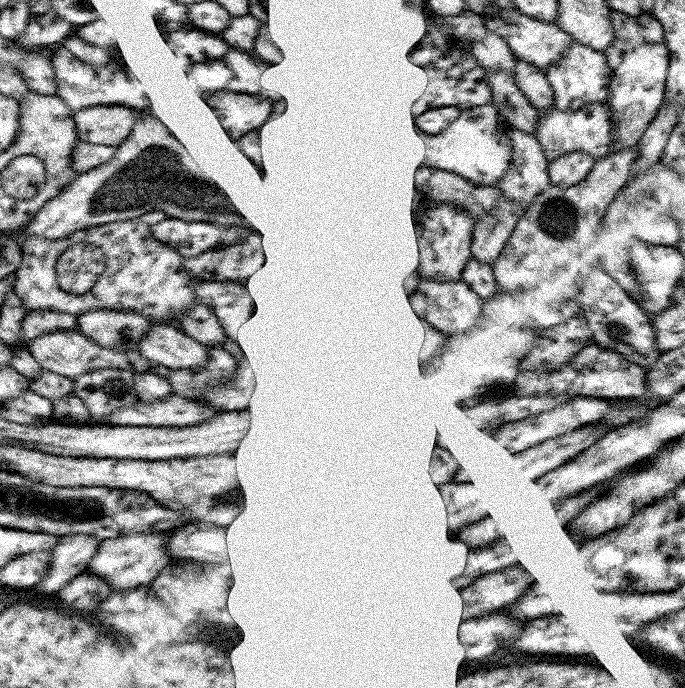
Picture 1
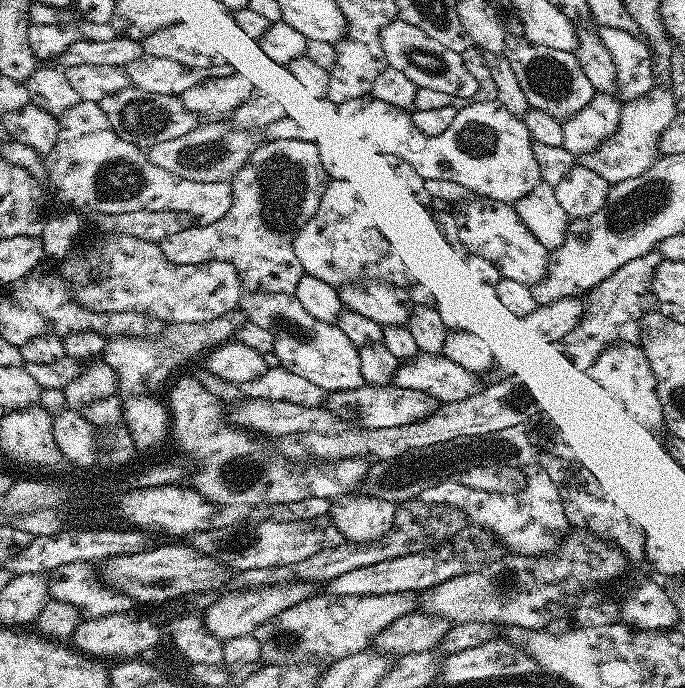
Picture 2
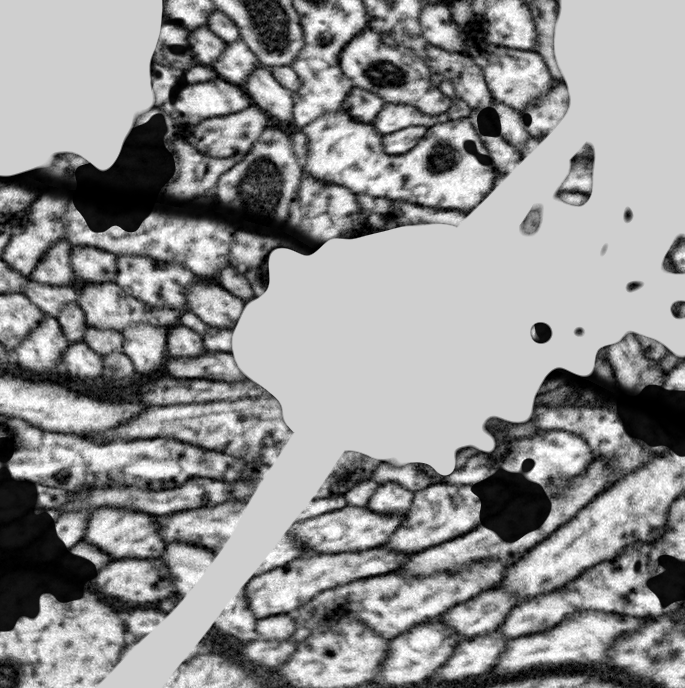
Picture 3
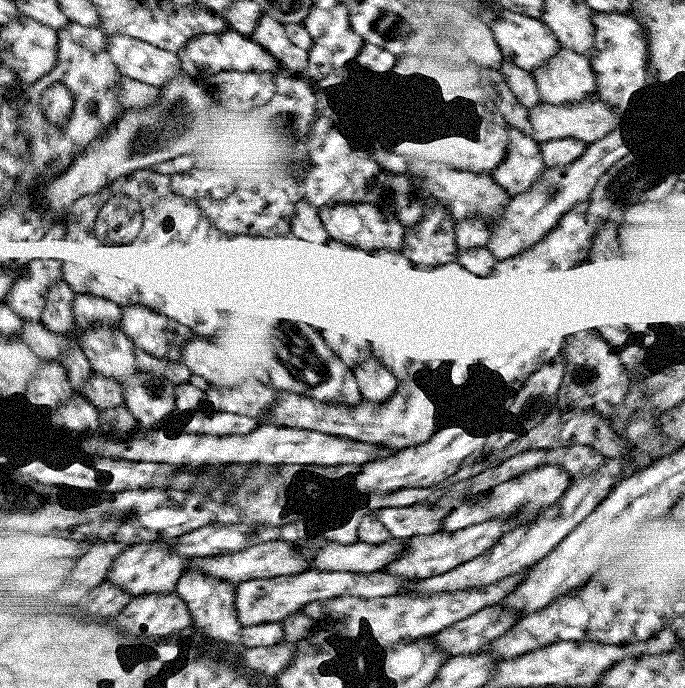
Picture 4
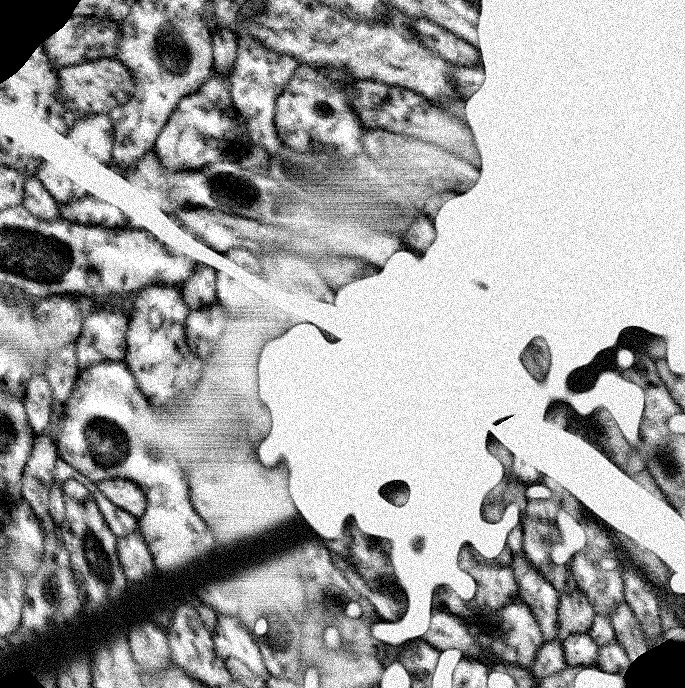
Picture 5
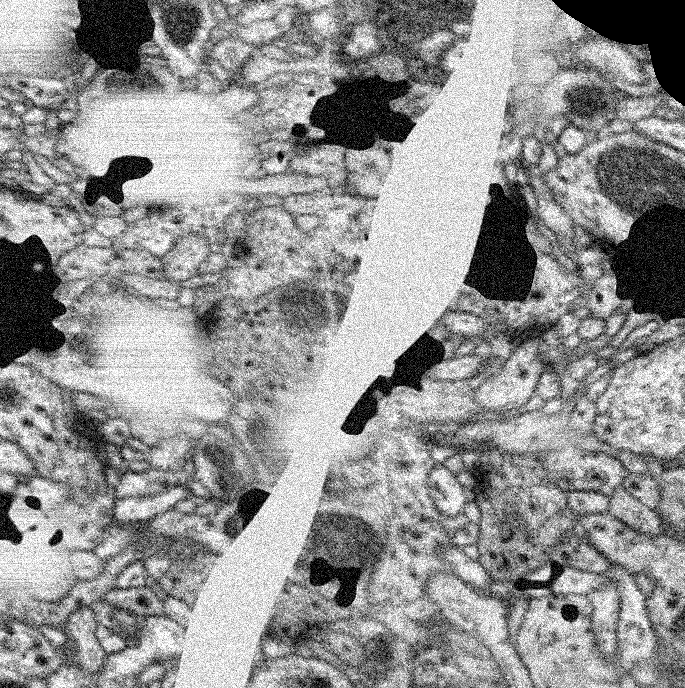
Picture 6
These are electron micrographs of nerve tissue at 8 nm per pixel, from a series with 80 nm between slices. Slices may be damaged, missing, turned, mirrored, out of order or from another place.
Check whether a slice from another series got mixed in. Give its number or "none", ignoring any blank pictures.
6

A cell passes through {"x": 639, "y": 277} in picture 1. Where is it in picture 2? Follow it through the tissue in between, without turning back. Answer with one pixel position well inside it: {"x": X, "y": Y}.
{"x": 679, "y": 287}

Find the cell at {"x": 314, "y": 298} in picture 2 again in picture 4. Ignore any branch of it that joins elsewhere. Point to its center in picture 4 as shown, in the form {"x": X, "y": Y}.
{"x": 306, "y": 225}

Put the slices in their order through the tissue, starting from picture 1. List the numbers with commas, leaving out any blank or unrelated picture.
1, 4, 3, 5, 2

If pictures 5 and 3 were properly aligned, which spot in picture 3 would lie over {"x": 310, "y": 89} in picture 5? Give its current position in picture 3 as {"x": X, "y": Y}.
{"x": 576, "y": 485}

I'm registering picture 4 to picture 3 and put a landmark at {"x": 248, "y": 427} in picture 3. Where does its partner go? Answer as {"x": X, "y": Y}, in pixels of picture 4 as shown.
{"x": 266, "y": 484}

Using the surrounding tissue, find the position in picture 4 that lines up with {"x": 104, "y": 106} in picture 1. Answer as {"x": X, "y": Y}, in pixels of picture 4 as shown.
{"x": 132, "y": 41}

